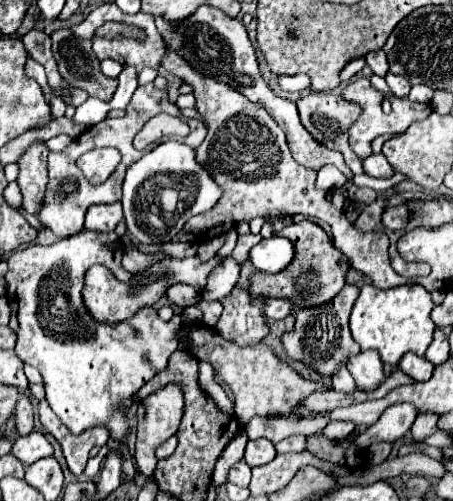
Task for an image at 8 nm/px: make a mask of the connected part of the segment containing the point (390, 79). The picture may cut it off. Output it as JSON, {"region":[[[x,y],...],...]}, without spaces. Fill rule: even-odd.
{"region":[[[387,74],[385,76],[385,80],[387,80],[387,84],[389,84],[389,88],[391,88],[391,92],[395,94],[395,96],[407,96],[409,94],[409,90],[411,90],[411,84],[403,78],[403,76],[395,76],[395,74]]]}

